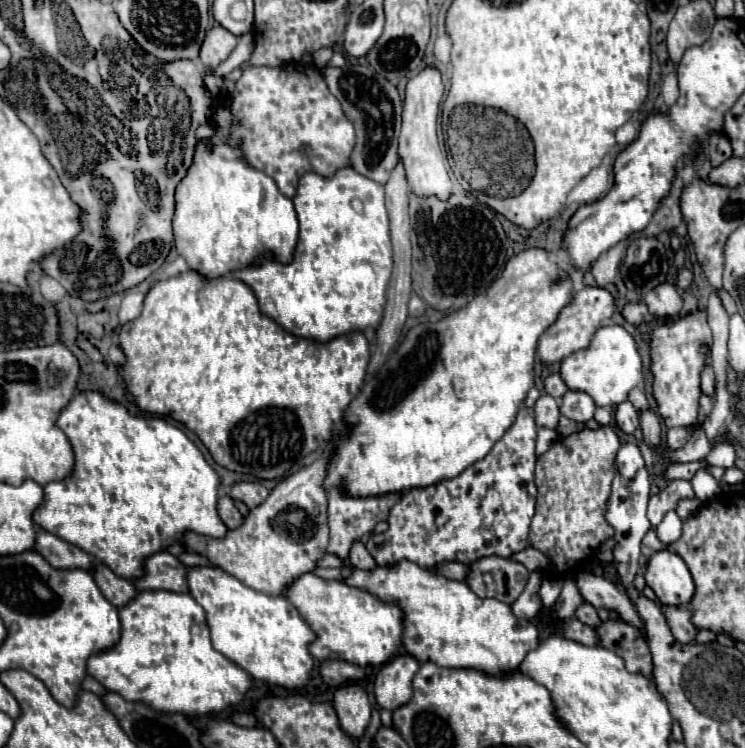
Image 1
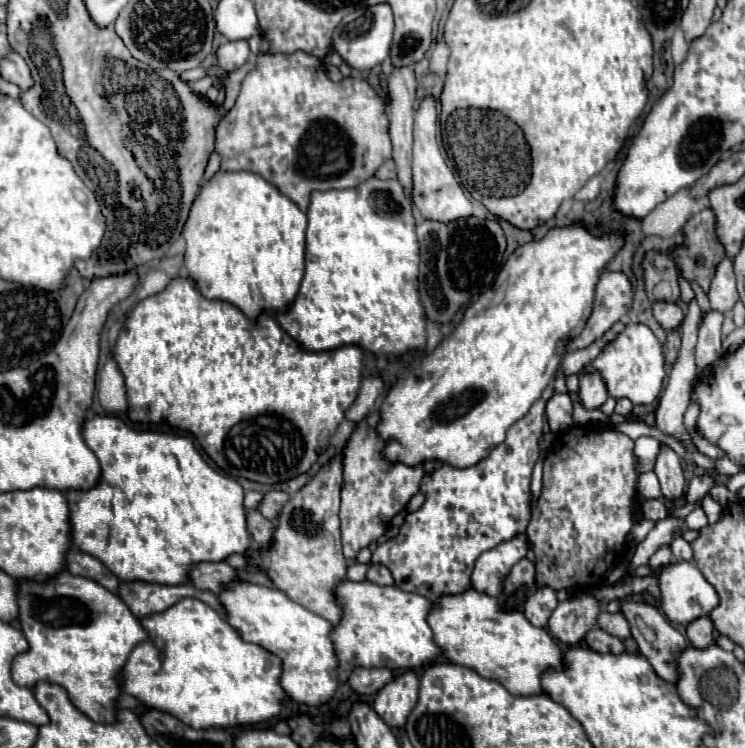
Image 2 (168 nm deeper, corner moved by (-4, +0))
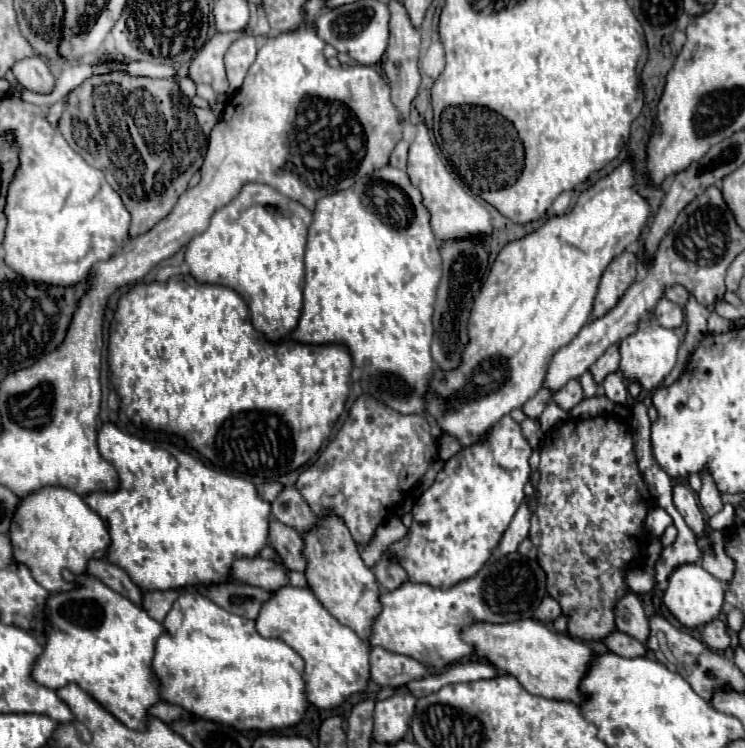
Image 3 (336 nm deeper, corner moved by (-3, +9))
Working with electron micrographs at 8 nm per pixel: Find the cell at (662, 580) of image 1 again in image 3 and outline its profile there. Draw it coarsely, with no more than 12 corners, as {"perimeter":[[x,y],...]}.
{"perimeter":[[700,562],[676,568],[664,604],[682,626],[718,618],[724,584]]}

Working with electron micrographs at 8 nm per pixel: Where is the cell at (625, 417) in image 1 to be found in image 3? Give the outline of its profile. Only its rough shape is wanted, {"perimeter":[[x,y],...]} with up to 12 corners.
{"perimeter":[[620,372],[602,382],[604,394],[616,402],[628,402],[628,388]]}

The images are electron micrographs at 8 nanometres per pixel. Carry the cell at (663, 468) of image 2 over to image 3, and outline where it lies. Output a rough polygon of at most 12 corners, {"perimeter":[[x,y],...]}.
{"perimeter":[[674,486],[674,504],[696,536],[706,534],[704,514],[686,486]]}

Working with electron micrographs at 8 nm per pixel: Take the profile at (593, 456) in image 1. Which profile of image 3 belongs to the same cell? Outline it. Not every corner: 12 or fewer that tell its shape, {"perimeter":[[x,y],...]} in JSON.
{"perimeter":[[568,420],[540,446],[530,540],[584,642],[616,602],[652,496],[632,430]]}

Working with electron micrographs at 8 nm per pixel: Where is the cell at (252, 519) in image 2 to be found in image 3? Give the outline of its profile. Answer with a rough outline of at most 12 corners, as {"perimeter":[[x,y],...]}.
{"perimeter":[[270,522],[270,544],[282,562],[306,570],[304,540],[294,528]]}

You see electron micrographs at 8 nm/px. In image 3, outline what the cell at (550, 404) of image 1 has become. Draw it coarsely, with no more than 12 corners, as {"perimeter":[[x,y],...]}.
{"perimeter":[[570,380],[554,394],[554,402],[572,410],[582,398],[578,380]]}

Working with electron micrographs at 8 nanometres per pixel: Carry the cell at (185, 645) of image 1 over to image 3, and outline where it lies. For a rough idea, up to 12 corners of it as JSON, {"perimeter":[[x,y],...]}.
{"perimeter":[[196,590],[162,624],[162,700],[270,732],[308,710],[304,662]]}

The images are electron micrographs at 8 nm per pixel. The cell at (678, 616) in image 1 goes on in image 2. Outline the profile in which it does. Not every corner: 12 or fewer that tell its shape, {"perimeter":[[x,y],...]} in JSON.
{"perimeter":[[707,615],[687,625],[693,647],[705,649],[715,643],[713,623]]}

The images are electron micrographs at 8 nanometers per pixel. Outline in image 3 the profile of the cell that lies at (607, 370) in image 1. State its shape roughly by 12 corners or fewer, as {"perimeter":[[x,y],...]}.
{"perimeter":[[648,318],[620,342],[620,372],[652,390],[672,372],[680,338]]}

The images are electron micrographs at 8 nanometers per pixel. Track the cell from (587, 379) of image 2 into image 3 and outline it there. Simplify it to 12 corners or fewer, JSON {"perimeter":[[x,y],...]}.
{"perimeter":[[618,344],[610,346],[590,368],[594,380],[602,380],[618,370]]}

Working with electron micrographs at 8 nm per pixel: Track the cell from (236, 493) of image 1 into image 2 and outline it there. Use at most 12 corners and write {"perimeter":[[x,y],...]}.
{"perimeter":[[265,493],[259,503],[261,515],[273,521],[289,495]]}

